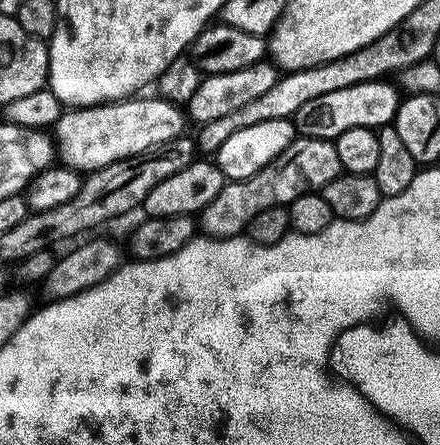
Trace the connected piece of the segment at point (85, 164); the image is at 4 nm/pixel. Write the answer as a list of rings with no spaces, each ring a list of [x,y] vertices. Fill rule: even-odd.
[[[126,98],[107,104],[99,104],[88,108],[74,107],[72,110],[62,111],[56,124],[51,129],[52,139],[55,141],[55,152],[60,163],[66,168],[74,168],[79,173],[96,172],[98,168],[107,166],[116,160],[125,160],[129,156],[138,156],[156,144],[165,144],[178,135],[177,123],[181,116],[178,105],[162,98],[155,100],[137,100],[141,98]]]

